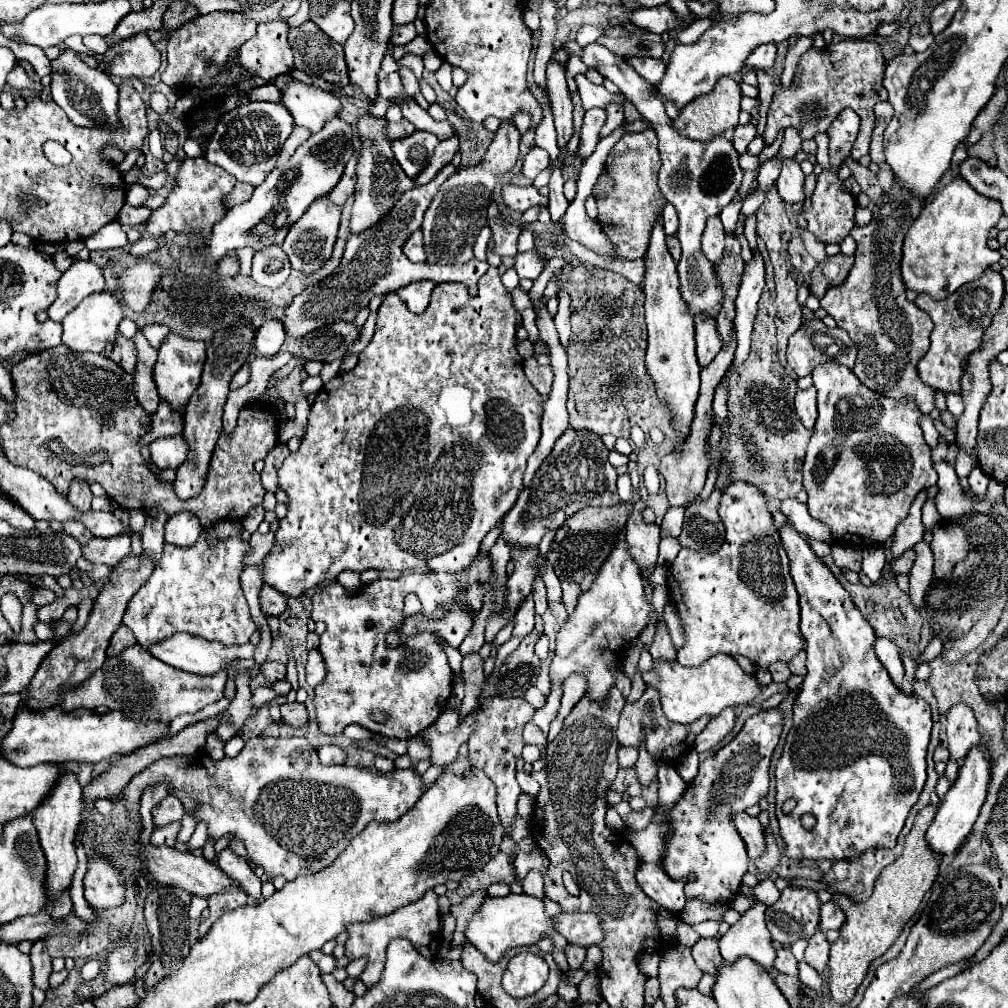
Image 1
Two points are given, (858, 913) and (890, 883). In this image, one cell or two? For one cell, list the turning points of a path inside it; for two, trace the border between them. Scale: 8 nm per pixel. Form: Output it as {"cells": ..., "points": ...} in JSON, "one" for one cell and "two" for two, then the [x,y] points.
{"cells":"one","points":[[863,908]]}

